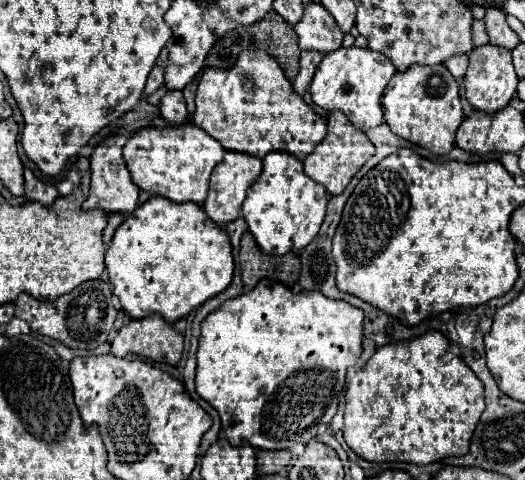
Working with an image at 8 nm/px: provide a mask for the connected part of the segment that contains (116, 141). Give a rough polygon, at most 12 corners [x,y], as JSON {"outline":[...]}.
{"outline":[[130,134],[94,148],[82,208],[132,214],[140,188],[122,148]]}

